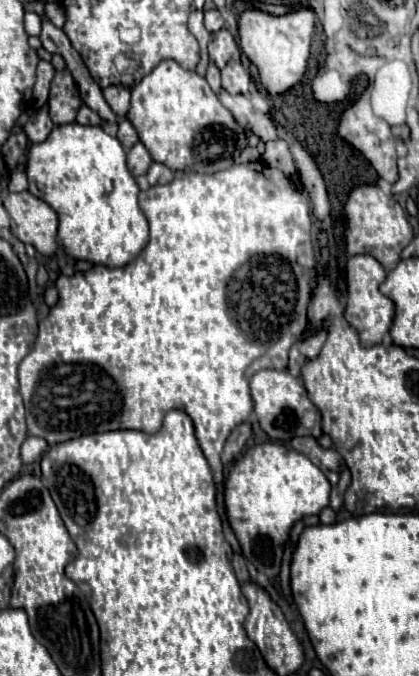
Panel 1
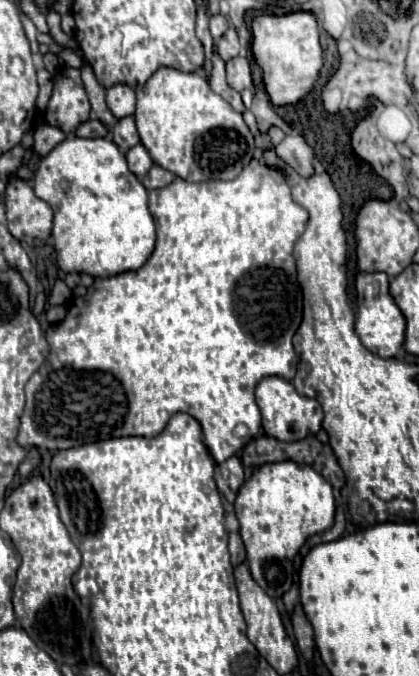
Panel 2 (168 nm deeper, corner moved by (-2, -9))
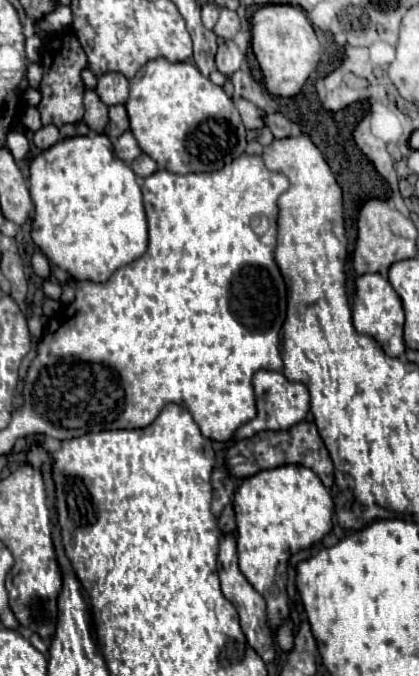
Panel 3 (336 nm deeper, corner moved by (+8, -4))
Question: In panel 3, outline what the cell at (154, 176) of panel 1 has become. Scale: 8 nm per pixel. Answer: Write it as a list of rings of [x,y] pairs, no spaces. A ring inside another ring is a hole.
[[[140,155],[138,159],[134,159],[132,163],[130,163],[130,167],[132,167],[132,171],[138,175],[138,177],[148,177],[148,175],[152,175],[158,167],[156,167],[156,161],[154,159],[150,159],[148,155]]]

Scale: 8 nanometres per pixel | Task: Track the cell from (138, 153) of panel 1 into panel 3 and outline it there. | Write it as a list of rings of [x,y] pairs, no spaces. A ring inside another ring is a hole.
[[[126,131],[126,133],[122,133],[120,137],[118,137],[118,141],[116,141],[116,145],[114,145],[114,151],[116,151],[116,155],[124,161],[124,163],[132,163],[136,157],[140,157],[140,147],[138,147],[138,143],[136,143],[136,139],[134,139],[134,135],[130,133],[130,131]]]

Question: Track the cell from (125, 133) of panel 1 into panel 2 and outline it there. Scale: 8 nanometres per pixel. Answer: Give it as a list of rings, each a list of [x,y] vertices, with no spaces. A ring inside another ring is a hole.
[[[132,116],[120,118],[118,124],[112,128],[112,134],[114,134],[114,142],[122,154],[140,142],[140,136],[138,136],[138,130],[136,130]]]

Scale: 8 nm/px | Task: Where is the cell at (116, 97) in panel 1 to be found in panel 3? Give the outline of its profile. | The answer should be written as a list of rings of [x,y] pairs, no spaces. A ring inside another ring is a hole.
[[[120,73],[102,75],[98,79],[96,93],[98,93],[100,101],[106,103],[108,107],[126,103],[126,99],[128,99],[128,79],[124,75],[120,75]]]

